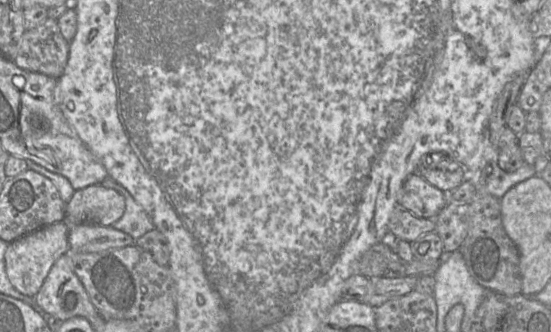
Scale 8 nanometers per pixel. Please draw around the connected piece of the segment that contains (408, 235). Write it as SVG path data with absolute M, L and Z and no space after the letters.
M397 206L388 224L389 233L398 240L410 243L416 241L422 235L435 232L434 219L420 218L401 206Z

